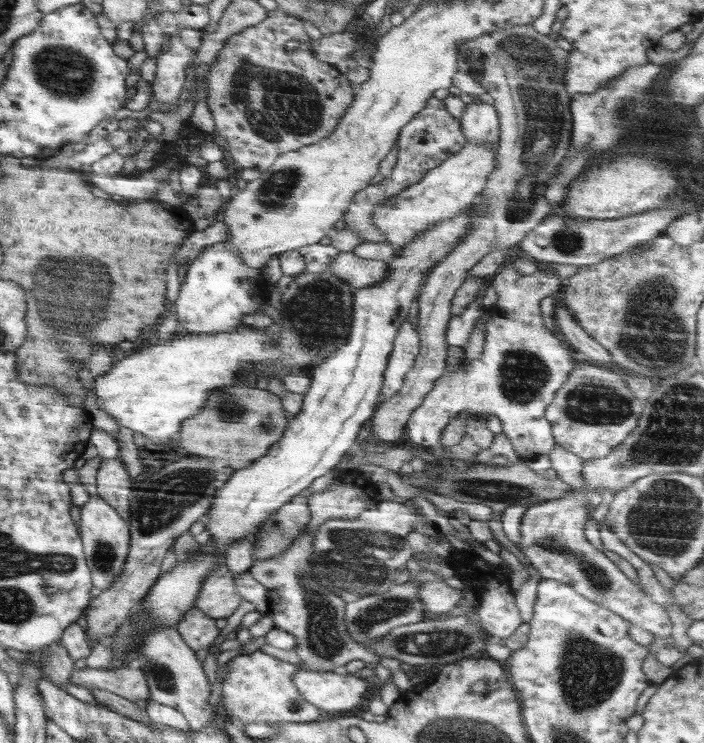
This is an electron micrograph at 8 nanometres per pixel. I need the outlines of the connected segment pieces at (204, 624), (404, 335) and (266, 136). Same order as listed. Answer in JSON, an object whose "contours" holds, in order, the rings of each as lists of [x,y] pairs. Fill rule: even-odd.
{"contours":[[[[196,607],[184,614],[176,628],[184,642],[195,651],[202,648],[208,650],[220,633],[215,619],[206,616]]],[[[406,321],[399,329],[393,343],[392,353],[388,357],[382,389],[380,389],[380,402],[392,398],[402,388],[406,374],[413,368],[419,350],[417,328]]],[[[279,8],[278,10],[269,11],[266,20],[262,20],[262,22],[245,28],[238,32],[238,34],[234,34],[234,36],[230,36],[228,40],[224,42],[222,50],[218,52],[218,56],[216,56],[215,60],[211,63],[210,73],[207,75],[207,103],[208,109],[211,111],[215,122],[212,134],[220,134],[220,136],[226,140],[226,144],[228,144],[226,155],[232,162],[238,164],[242,169],[254,168],[260,170],[260,172],[264,172],[264,170],[268,170],[268,168],[272,166],[273,162],[281,154],[298,150],[303,146],[308,146],[322,140],[322,137],[326,137],[332,133],[336,128],[336,125],[338,125],[338,121],[342,119],[342,115],[346,113],[349,105],[353,102],[354,84],[344,79],[342,73],[343,70],[338,70],[330,63],[325,63],[316,59],[316,57],[312,55],[310,48],[308,48],[308,42],[311,42],[311,39],[308,37],[308,34],[306,34],[306,30],[304,30],[303,21],[300,20],[300,18],[286,14],[286,12]],[[294,39],[300,41],[300,46],[292,50],[286,49],[286,42]]]]}

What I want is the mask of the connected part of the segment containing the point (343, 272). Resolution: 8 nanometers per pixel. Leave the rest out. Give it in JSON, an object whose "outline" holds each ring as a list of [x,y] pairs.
{"outline":[[[338,252],[330,259],[328,272],[354,289],[370,288],[388,278],[388,263],[382,259],[362,258],[351,252]]]}

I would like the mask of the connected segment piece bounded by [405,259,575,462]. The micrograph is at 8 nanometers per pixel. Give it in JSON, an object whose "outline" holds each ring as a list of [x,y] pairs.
{"outline":[[[510,259],[493,276],[489,284],[498,295],[498,302],[488,313],[485,344],[476,359],[465,359],[454,372],[445,372],[435,381],[434,388],[424,397],[422,404],[410,415],[406,425],[405,437],[424,448],[435,448],[440,445],[442,430],[448,426],[461,412],[474,418],[496,416],[501,422],[503,434],[512,443],[512,447],[523,462],[534,460],[541,454],[550,454],[557,446],[552,437],[550,422],[545,418],[546,407],[554,399],[556,391],[564,385],[568,374],[573,370],[575,360],[570,356],[568,346],[562,344],[544,326],[540,311],[540,303],[547,296],[554,296],[560,284],[564,283],[554,272],[535,271],[530,275],[522,275],[513,268],[514,259]]]}

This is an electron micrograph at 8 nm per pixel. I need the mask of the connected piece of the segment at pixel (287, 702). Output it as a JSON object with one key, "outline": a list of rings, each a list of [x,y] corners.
{"outline":[[[256,651],[242,653],[226,663],[228,672],[221,682],[222,715],[236,718],[245,725],[250,723],[304,723],[320,720],[322,710],[311,702],[304,700],[292,677],[298,668],[290,662]]]}

